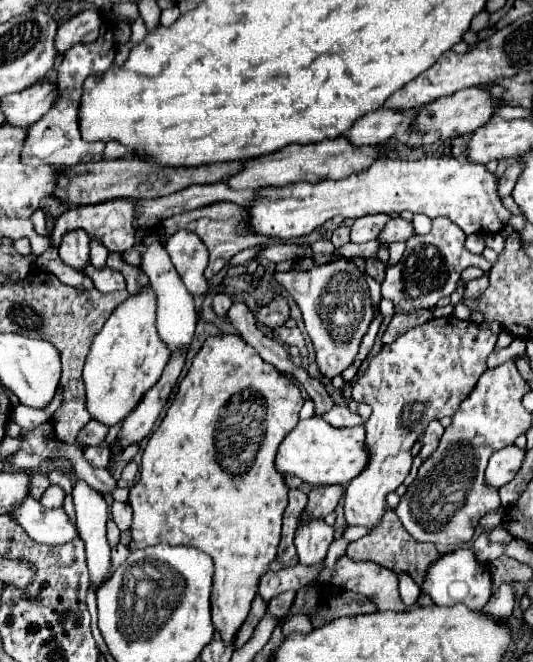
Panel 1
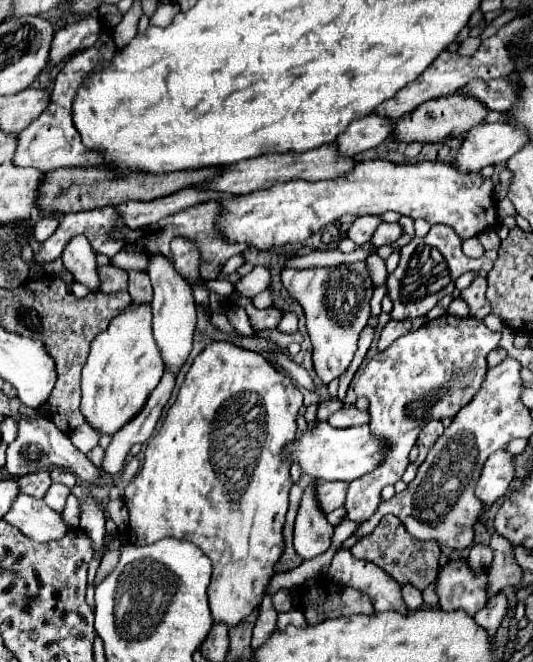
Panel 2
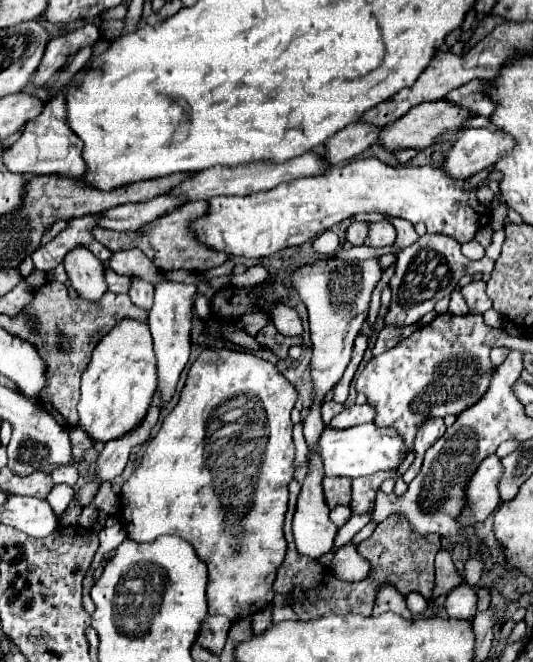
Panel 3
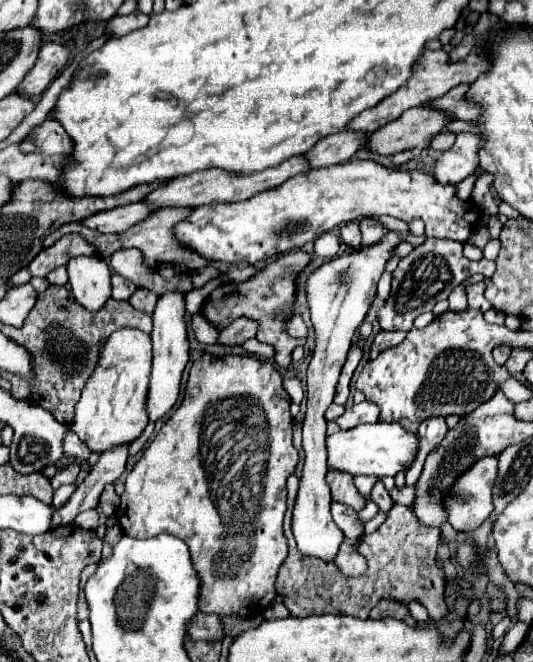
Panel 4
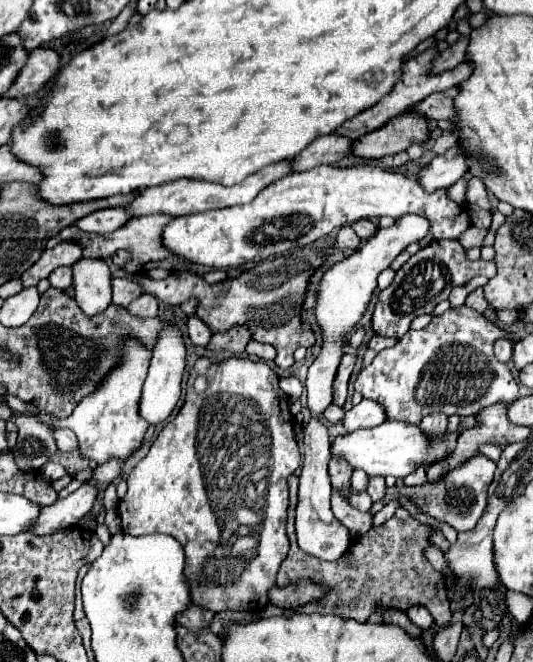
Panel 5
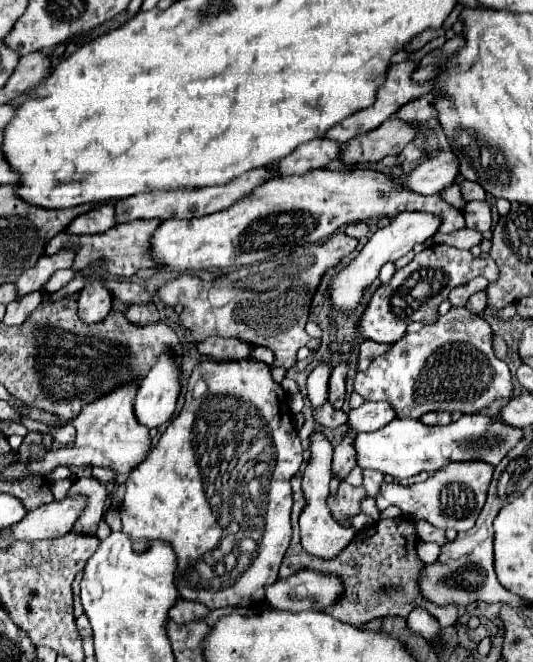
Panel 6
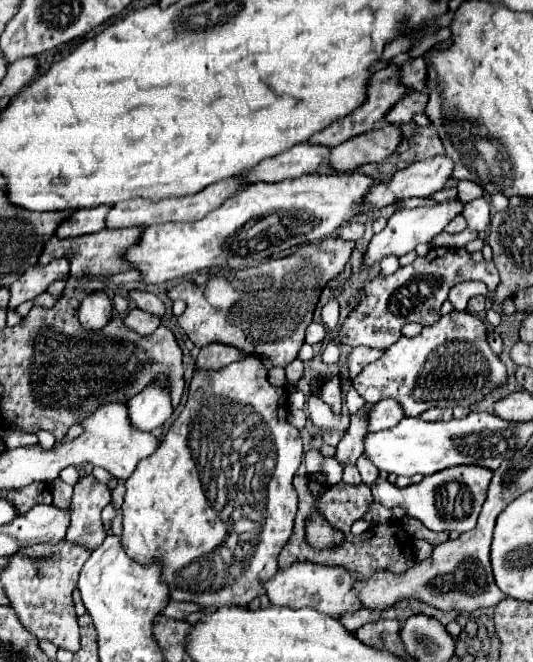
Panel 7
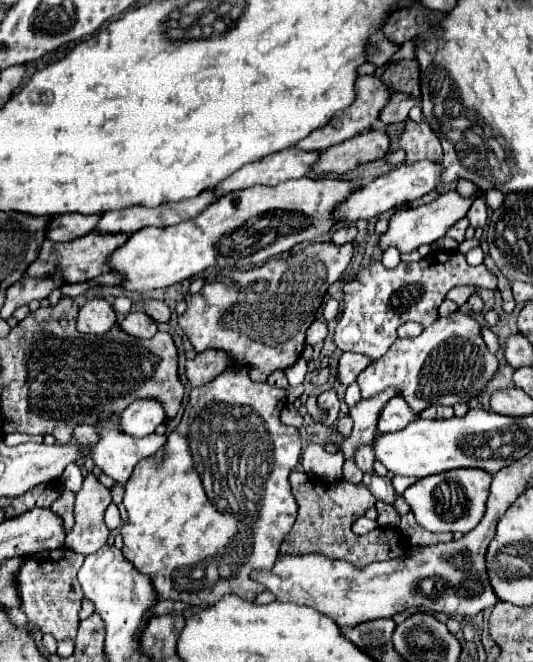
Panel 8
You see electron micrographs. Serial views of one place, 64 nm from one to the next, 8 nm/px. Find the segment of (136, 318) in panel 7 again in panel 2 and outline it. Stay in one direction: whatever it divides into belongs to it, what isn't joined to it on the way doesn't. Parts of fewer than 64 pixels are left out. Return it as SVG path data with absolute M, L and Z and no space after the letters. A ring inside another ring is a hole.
M130 270L128 272L128 292L134 300L134 304L140 304L140 302L150 302L152 300L152 286L150 286L150 278L146 272L136 272L136 270Z

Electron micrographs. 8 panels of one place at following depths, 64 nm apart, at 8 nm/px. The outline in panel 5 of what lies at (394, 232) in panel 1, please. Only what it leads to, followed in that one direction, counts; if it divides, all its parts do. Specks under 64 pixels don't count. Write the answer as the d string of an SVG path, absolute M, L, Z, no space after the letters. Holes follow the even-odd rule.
M370 220L354 222L354 224L352 224L352 228L356 230L356 234L358 234L362 240L368 240L368 238L370 238L370 234L374 234L374 232L378 230L378 226L376 226L374 222L370 222Z

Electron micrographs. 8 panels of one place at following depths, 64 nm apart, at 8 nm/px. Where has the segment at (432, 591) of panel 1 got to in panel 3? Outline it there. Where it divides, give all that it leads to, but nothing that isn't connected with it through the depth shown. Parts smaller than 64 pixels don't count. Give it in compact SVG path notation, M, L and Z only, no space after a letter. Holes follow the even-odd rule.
M462 578L462 584L456 586L444 602L444 608L448 612L448 616L452 618L466 618L472 620L476 614L476 606L478 606L478 596L476 590L472 586L468 586Z

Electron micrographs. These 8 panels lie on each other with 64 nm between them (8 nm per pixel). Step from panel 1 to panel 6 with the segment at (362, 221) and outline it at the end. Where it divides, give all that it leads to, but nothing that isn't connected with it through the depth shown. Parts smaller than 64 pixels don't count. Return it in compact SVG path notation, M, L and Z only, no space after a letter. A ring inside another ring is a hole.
M338 232L332 238L328 238L324 244L300 246L298 250L294 250L292 254L288 254L282 260L268 260L268 262L260 262L260 264L254 264L254 266L244 266L240 270L234 270L234 272L230 272L230 290L232 290L232 294L228 296L224 306L212 306L210 300L208 300L212 284L208 284L202 278L192 276L192 274L180 274L178 278L168 280L164 286L160 286L156 290L156 296L164 304L182 304L184 306L180 322L182 322L184 328L194 330L194 340L196 342L204 342L204 338L208 338L208 336L224 336L224 338L238 336L238 338L246 340L252 346L266 346L266 348L270 348L274 352L274 366L280 366L280 368L288 370L288 368L292 368L296 364L298 348L308 346L310 350L316 350L320 346L320 342L310 338L306 334L306 330L304 330L306 320L308 320L308 308L310 308L312 294L318 288L322 274L328 268L336 266L356 246L358 246L356 238L350 238L348 234Z

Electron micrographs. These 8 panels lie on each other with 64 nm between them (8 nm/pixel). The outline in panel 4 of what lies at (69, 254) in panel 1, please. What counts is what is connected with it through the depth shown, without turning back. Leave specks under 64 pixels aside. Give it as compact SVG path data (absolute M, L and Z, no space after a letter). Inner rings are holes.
M78 256L68 264L68 278L76 302L88 310L100 310L110 298L110 268L100 258Z

